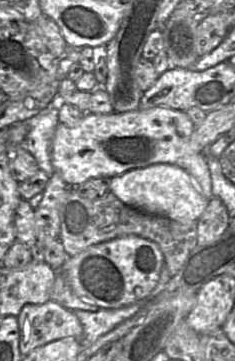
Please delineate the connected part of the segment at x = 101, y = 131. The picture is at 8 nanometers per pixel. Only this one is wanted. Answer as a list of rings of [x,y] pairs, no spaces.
[[[165,106],[136,109],[125,113],[94,114],[85,113],[81,123],[75,127],[58,124],[51,147],[51,164],[69,188],[77,187],[93,178],[113,178],[136,168],[152,164],[166,163],[184,169],[198,183],[202,194],[210,199],[212,180],[204,153],[197,153],[190,147],[190,137],[195,125],[185,111]]]

